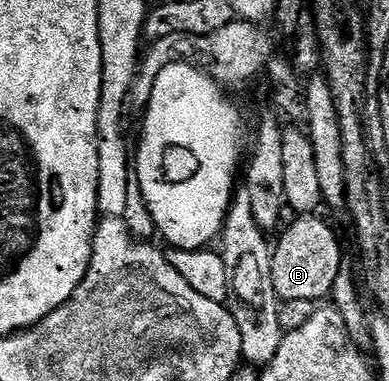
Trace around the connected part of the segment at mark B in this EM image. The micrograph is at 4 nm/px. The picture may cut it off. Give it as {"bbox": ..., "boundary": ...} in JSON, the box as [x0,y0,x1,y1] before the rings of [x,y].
{"bbox":[273,214,345,303],"boundary":[[[315,214],[296,217],[295,223],[278,235],[279,246],[274,247],[273,288],[284,303],[315,302],[318,298],[326,299],[333,288],[333,280],[337,280],[337,272],[345,269],[343,262],[343,246],[335,235],[335,230]]]}

